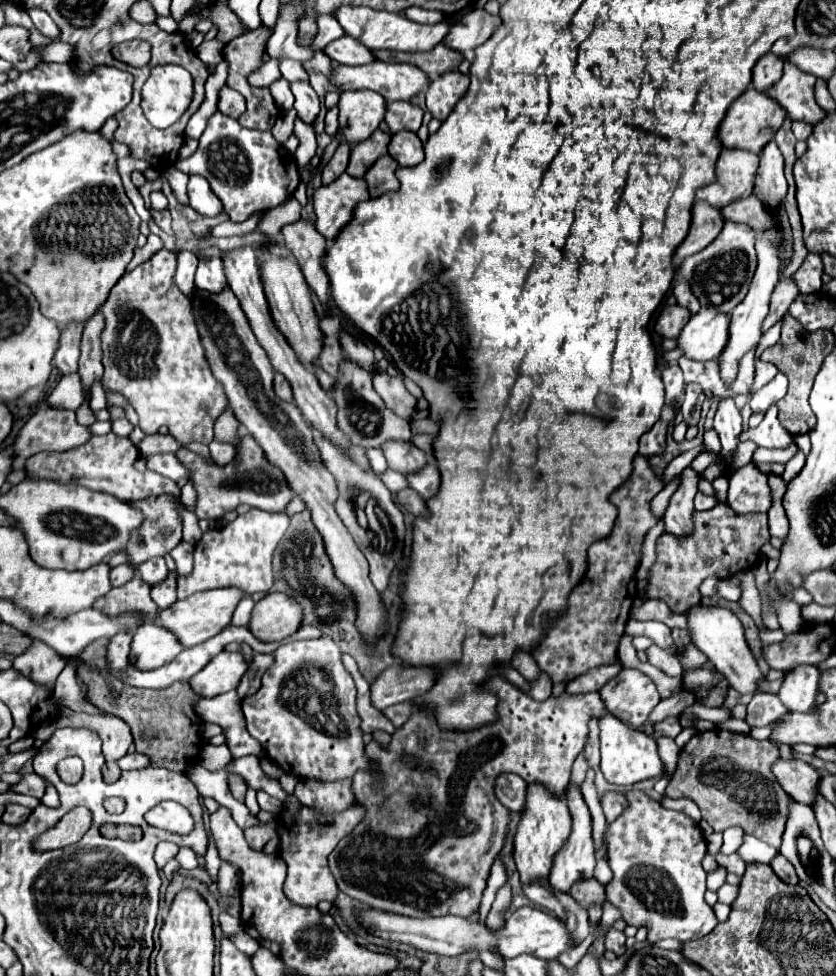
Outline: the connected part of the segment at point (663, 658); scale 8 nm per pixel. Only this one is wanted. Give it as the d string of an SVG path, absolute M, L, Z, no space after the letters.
M651 645L647 649L647 659L651 665L659 667L663 673L667 673L669 677L681 677L683 675L683 669L677 661L677 657L673 653L667 653L663 649L659 649L657 645Z

